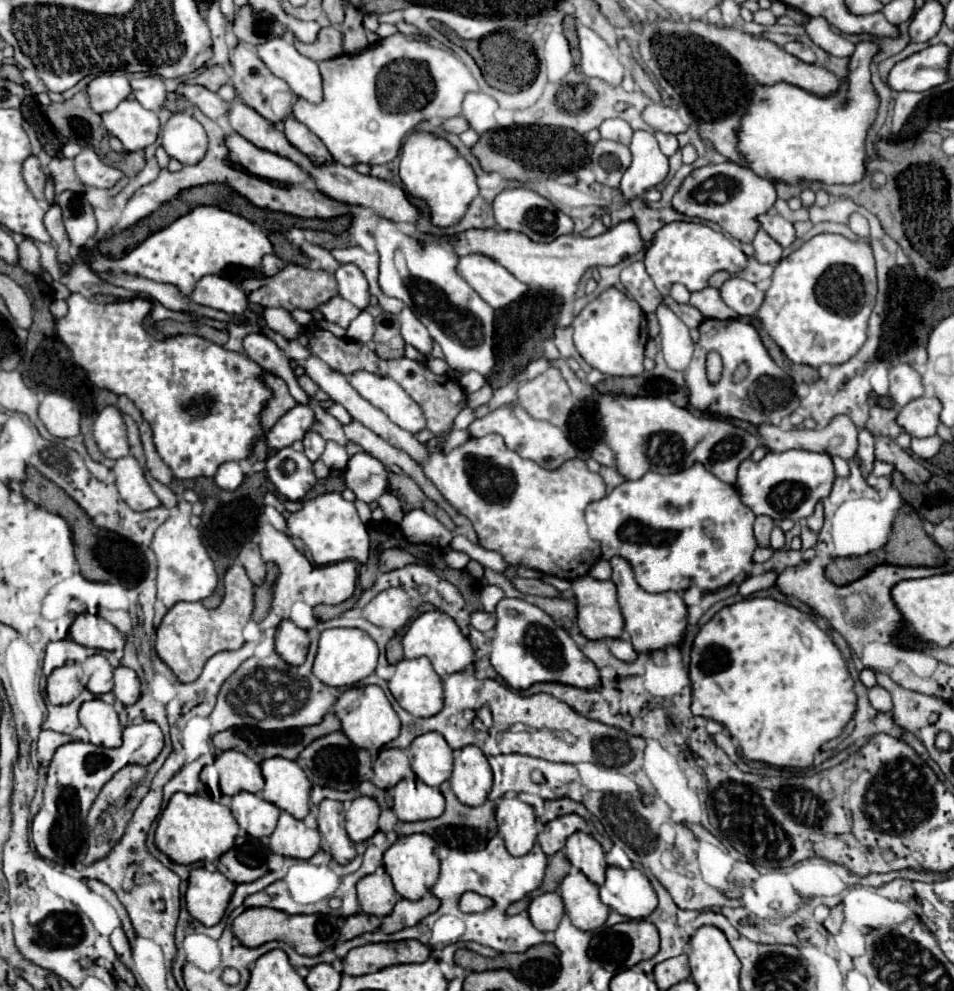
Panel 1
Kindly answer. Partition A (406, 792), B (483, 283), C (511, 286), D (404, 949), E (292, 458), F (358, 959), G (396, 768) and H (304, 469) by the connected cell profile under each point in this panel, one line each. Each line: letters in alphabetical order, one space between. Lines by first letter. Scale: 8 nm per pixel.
A
B C
D F
E H
G

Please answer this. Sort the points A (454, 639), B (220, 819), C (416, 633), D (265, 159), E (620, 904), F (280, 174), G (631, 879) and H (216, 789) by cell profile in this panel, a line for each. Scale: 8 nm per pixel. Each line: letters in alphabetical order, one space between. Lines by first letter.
A C
B
D F
E G
H

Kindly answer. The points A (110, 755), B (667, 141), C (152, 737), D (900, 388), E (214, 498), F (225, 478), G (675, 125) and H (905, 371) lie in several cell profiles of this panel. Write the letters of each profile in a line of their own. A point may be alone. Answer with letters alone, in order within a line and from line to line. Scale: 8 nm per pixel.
A C
B
D H
E
F
G

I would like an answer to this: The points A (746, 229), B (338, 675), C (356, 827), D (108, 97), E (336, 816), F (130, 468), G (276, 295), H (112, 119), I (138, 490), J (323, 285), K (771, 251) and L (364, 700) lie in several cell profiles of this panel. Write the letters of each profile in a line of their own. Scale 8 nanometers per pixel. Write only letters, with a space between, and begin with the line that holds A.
A
B
C
D
E
F I
G J
H
K
L

